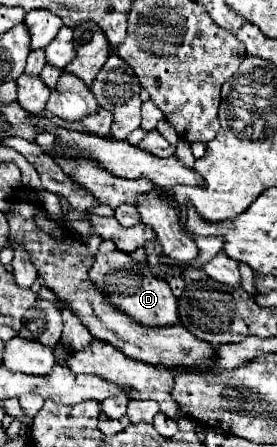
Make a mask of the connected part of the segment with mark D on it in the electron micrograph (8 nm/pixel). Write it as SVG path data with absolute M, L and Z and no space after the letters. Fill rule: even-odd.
M113 251L107 255L97 253L95 263L89 269L89 277L113 305L117 305L121 311L125 311L141 325L165 327L175 325L179 321L177 299L171 293L171 287L167 285L165 279L159 279L159 275L155 275L155 271L147 267L147 263L137 263L121 251Z

